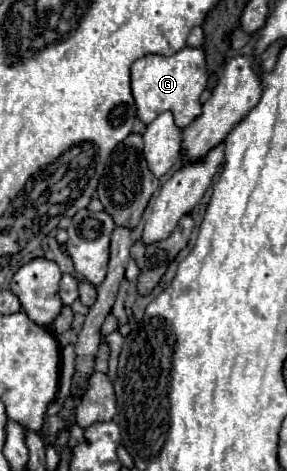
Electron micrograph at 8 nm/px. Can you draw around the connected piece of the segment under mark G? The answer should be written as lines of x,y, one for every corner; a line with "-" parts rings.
186,46
172,56
146,54
132,64
132,94
138,106
138,118
150,124
160,112
170,110
176,118
178,128
186,128
200,112
200,94
206,88
206,60
204,50
196,46

